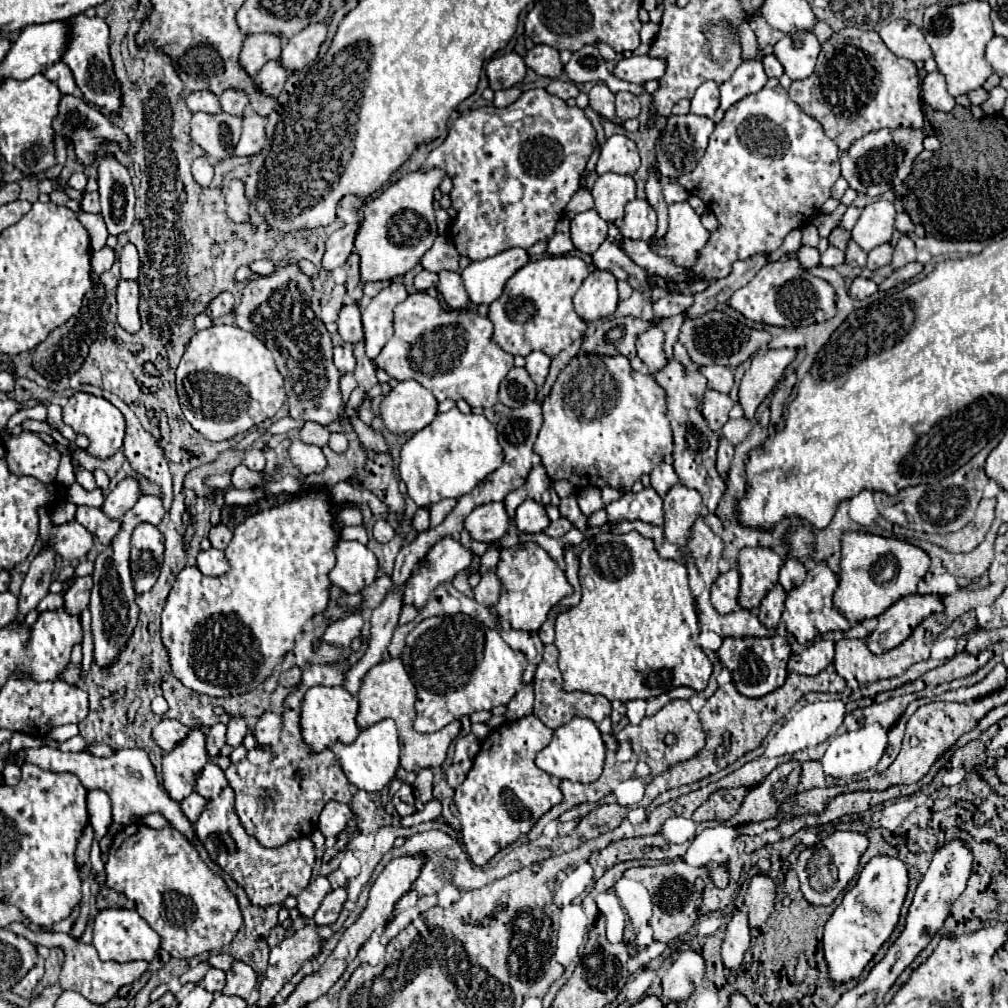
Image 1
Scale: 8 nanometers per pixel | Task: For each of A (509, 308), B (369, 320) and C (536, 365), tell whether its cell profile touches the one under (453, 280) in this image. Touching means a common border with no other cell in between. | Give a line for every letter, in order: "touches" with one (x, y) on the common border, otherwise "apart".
A: apart
B: apart
C: apart

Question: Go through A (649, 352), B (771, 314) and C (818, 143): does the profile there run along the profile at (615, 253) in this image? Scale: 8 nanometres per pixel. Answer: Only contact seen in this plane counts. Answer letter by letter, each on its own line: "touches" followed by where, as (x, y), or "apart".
A: apart
B: apart
C: touches (632, 259)

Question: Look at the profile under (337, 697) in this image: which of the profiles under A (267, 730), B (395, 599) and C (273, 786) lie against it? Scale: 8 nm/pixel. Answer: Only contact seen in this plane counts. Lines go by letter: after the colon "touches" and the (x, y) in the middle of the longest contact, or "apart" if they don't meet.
A: apart
B: touches (348, 690)
C: touches (300, 716)

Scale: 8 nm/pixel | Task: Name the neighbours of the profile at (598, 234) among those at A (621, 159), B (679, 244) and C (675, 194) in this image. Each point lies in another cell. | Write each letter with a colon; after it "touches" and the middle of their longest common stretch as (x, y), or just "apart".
A: apart
B: apart
C: apart

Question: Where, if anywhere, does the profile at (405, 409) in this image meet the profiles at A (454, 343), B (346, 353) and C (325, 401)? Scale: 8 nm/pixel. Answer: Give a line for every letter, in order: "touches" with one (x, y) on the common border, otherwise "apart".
A: touches (422, 385)
B: apart
C: apart

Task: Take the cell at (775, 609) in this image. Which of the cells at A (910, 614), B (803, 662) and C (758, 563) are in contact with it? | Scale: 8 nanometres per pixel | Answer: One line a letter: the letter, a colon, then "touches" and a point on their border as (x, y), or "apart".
A: apart
B: apart
C: touches (766, 594)

